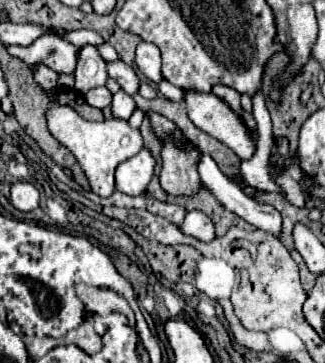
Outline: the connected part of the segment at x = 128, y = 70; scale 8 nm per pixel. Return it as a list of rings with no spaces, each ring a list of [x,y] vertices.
[[[121,60],[111,62],[111,64],[107,64],[107,72],[109,72],[111,78],[115,78],[121,84],[121,88],[127,94],[137,94],[137,90],[139,90],[139,78],[137,78],[135,70],[129,64],[125,64]]]

